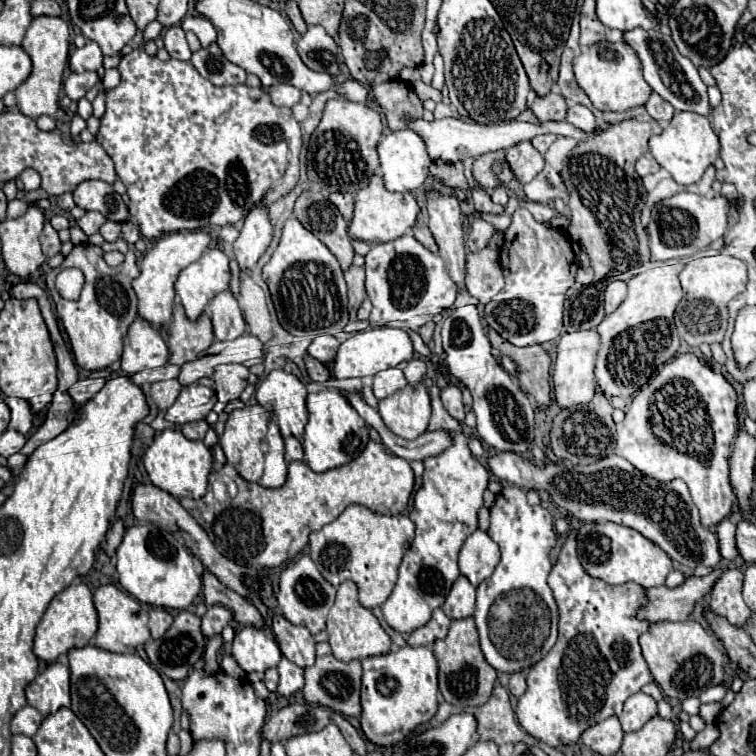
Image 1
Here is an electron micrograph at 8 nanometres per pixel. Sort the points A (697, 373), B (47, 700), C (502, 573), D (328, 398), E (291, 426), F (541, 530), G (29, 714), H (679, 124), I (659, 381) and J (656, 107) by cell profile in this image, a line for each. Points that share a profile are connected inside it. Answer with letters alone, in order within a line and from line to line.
A I
B
C F
D
E
G
H
J

